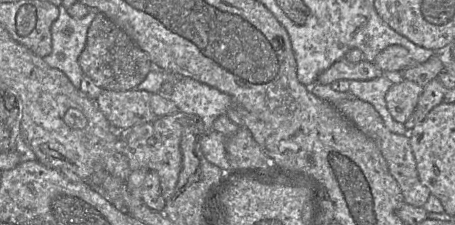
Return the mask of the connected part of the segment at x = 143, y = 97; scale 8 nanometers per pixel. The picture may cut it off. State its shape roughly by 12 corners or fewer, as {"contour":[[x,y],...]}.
{"contour":[[102,90],[94,101],[119,131],[157,118],[152,93]]}

